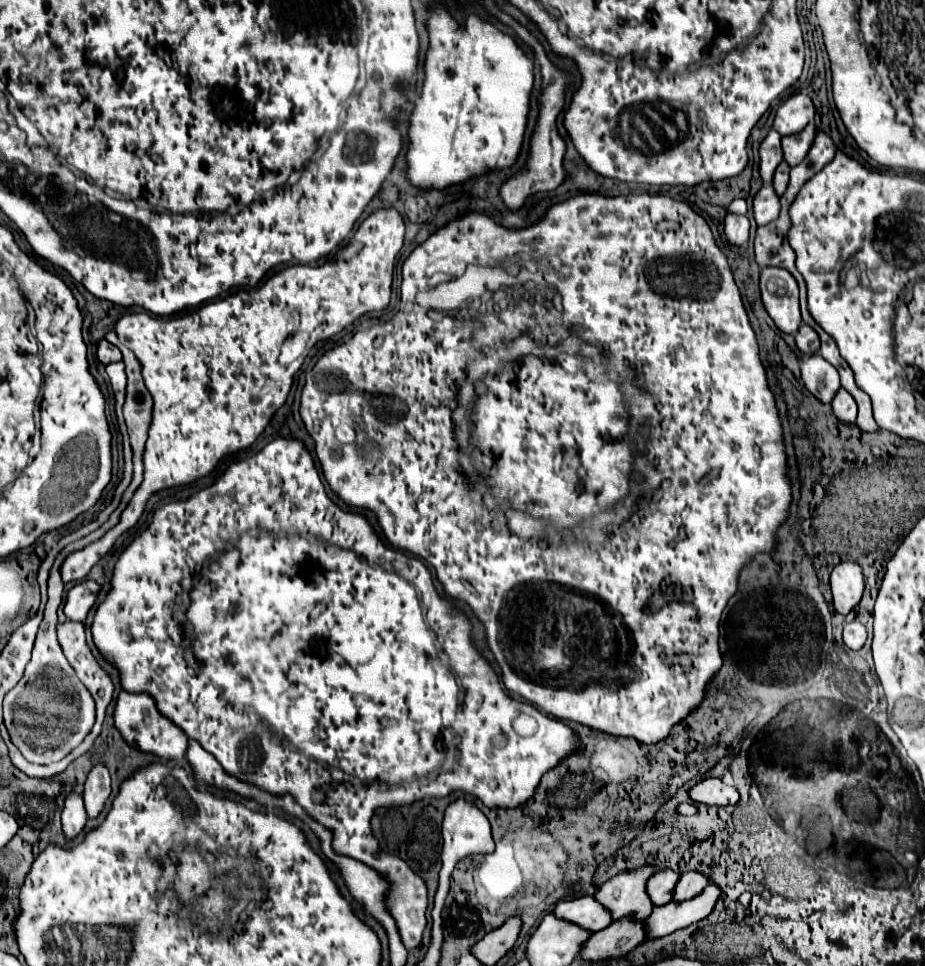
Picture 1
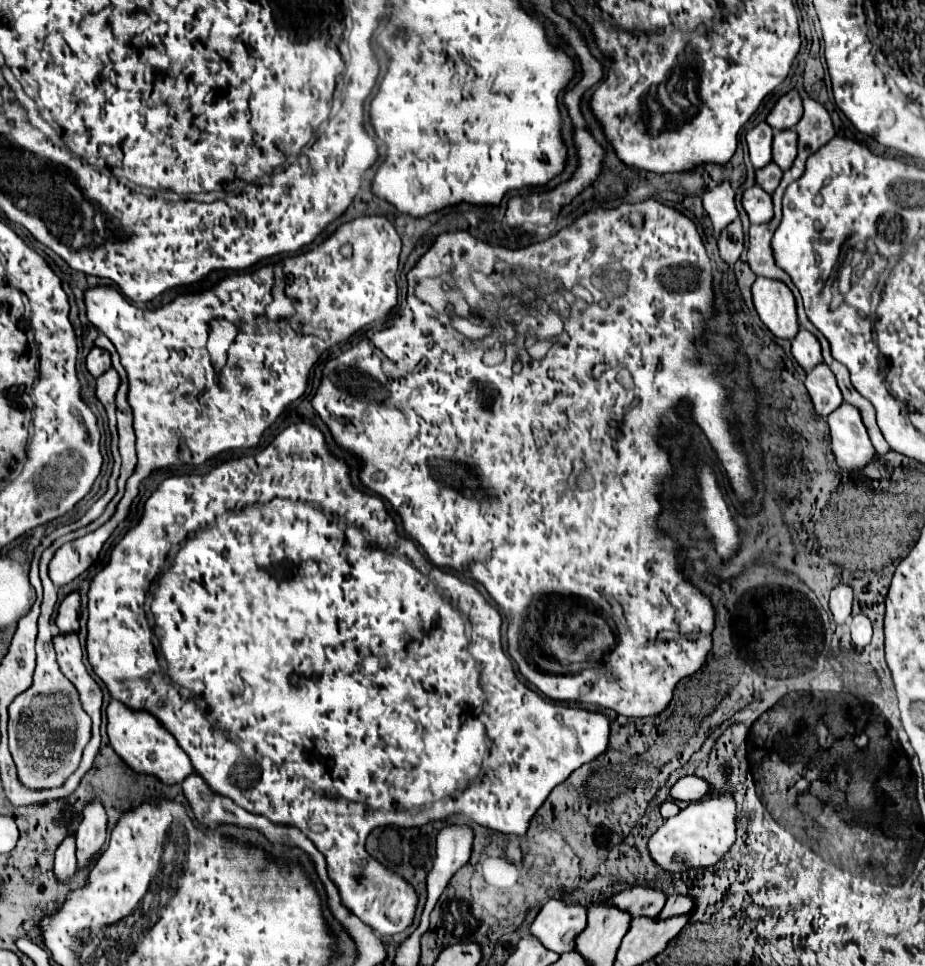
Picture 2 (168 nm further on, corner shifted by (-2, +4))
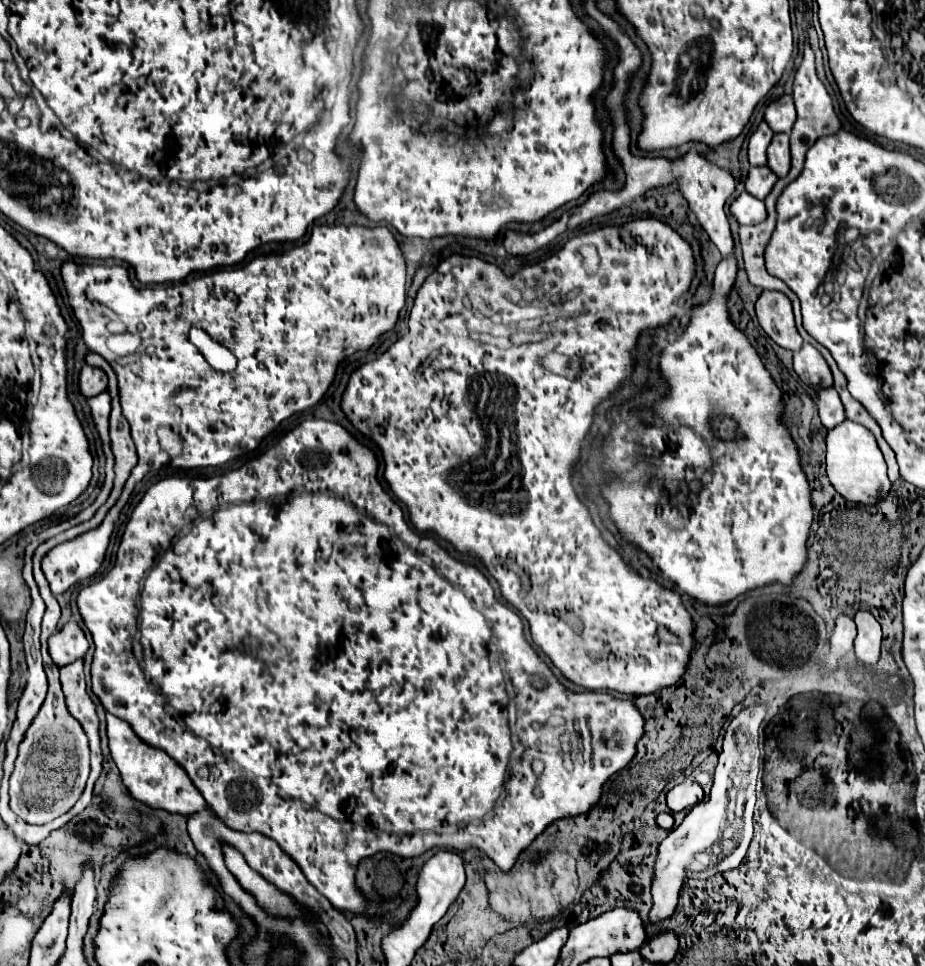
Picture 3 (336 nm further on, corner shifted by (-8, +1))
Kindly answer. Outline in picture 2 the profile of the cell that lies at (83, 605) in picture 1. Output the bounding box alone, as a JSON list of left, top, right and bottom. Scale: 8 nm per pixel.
[56,590,80,632]

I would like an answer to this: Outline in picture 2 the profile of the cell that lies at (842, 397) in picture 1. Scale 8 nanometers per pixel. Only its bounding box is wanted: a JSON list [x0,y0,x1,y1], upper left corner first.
[828,402,876,470]

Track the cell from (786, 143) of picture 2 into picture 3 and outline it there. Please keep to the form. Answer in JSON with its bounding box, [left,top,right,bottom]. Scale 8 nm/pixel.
[766,133,790,177]

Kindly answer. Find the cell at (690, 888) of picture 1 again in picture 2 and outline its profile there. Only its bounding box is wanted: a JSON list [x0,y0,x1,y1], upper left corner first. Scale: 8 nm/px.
[658,894,694,918]

